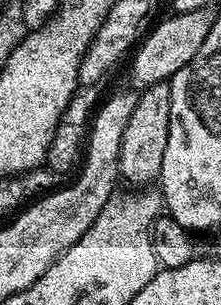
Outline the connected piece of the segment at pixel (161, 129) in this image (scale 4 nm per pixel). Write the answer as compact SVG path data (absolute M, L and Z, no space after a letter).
M169 81L153 82L138 94L136 108L132 108L132 117L128 128L124 128L124 140L120 140L120 160L118 173L131 182L131 187L146 188L159 177L164 164L164 148L168 148L168 128L172 116L172 92Z

